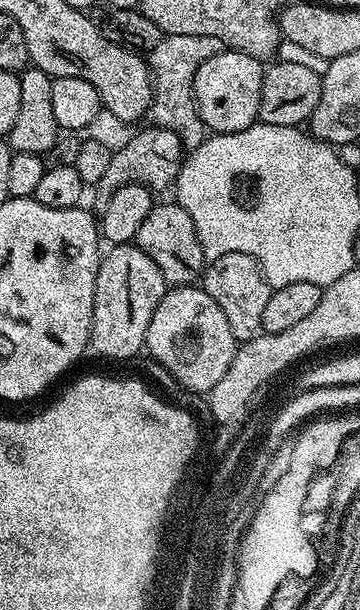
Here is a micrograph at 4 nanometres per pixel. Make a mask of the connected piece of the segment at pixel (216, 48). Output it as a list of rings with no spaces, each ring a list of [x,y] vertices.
[[[168,33],[163,36],[160,43],[156,43],[154,49],[149,50],[148,64],[154,83],[154,97],[150,100],[149,120],[154,120],[151,122],[157,128],[175,133],[182,141],[183,150],[189,151],[200,147],[200,143],[208,136],[206,124],[200,119],[198,108],[194,102],[194,80],[196,79],[196,71],[200,71],[200,63],[204,63],[204,59],[212,59],[212,55],[223,52],[223,49],[222,41],[212,35],[172,35]]]

